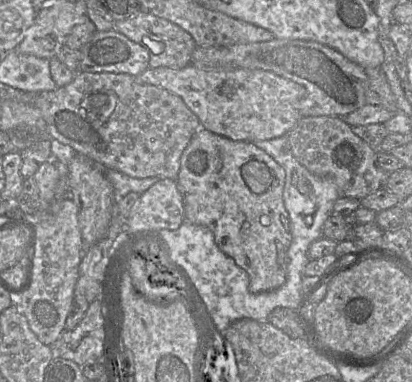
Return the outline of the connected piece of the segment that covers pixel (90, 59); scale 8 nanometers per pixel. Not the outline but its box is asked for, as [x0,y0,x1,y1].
[77,30,151,76]

